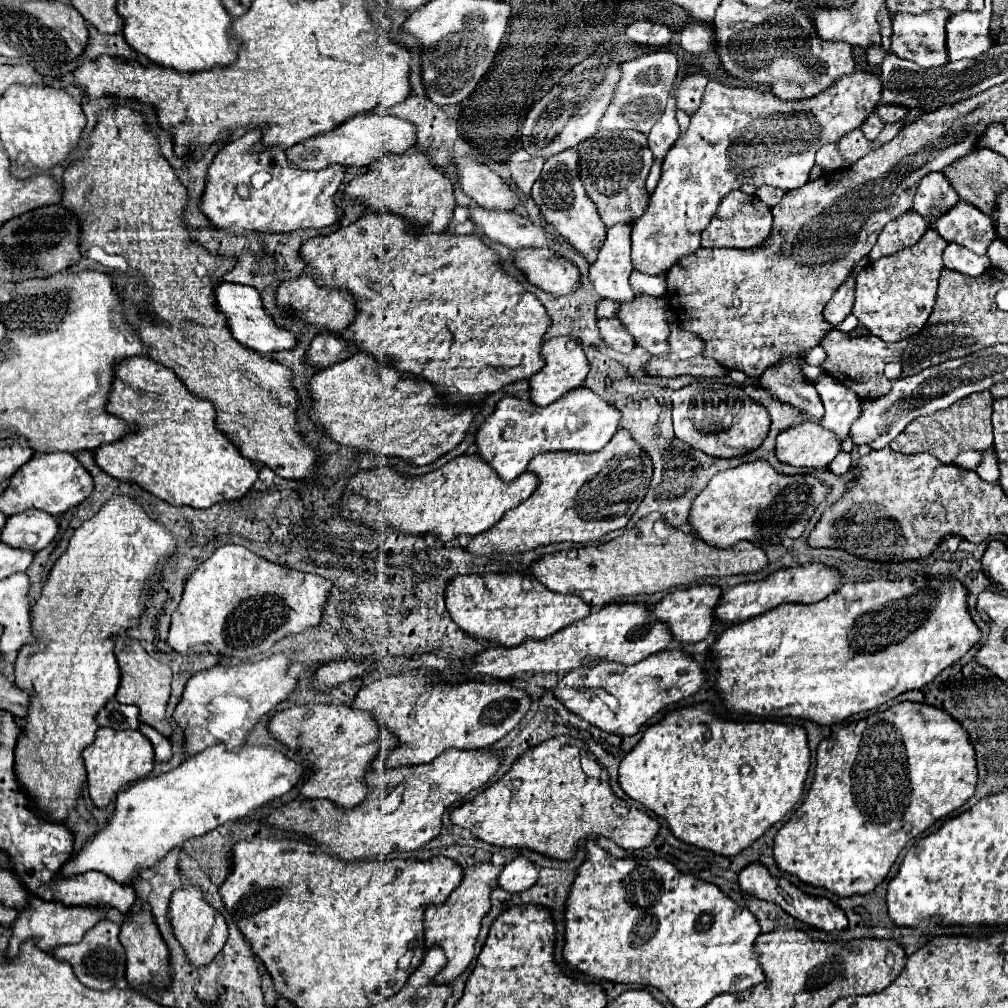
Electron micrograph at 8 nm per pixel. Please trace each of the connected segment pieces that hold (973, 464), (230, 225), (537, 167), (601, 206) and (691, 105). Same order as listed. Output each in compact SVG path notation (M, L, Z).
M963 452L963 454L957 456L955 464L963 466L967 470L975 470L981 464L981 460L983 460L983 454L981 452Z
M247 132L225 144L213 158L207 170L205 192L199 202L201 212L209 218L209 222L231 236L243 236L249 232L283 234L301 228L325 228L335 224L341 210L335 208L333 196L343 182L345 168L333 164L319 172L293 170L283 148L267 148L259 154L251 154L251 148L257 142L259 132Z
M517 150L517 152L511 154L511 158L509 158L511 178L525 196L531 194L531 186L539 178L539 174L543 170L543 164L545 164L543 158L533 158L523 150Z
M599 130L595 136L583 140L577 146L579 152L579 176L587 196L597 204L599 216L607 228L613 224L633 224L643 216L649 194L645 190L645 180L649 176L653 154L647 146L647 136L637 130Z
M691 74L691 76L685 76L681 82L677 82L675 84L677 108L685 110L691 116L699 108L707 82L709 82L707 76L701 76L701 74Z

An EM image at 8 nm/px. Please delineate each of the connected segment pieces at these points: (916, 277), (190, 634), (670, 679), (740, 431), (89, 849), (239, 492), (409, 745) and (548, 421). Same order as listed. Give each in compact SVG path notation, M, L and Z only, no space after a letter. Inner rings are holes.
M927 230L919 244L913 244L911 248L905 248L893 256L879 258L877 262L869 262L867 268L857 276L851 312L873 336L881 338L883 342L899 342L923 328L935 306L945 246L947 242L935 230Z
M227 544L213 552L187 580L183 600L177 610L171 614L171 628L167 644L179 654L217 654L235 660L251 660L261 654L267 654L271 646L297 632L305 632L311 626L317 626L321 620L323 604L331 590L331 582L317 574L303 574L289 570L285 566L267 562L265 558L253 554L245 546Z
M679 648L663 650L639 664L625 666L615 662L597 664L593 668L575 668L575 672L567 672L557 686L553 688L553 696L565 704L569 712L575 712L581 720L597 726L599 730L613 732L617 736L633 736L639 728L653 718L657 712L665 710L669 704L675 704L691 694L695 694L705 682L703 662L699 658L687 656ZM595 690L603 690L609 696L617 698L617 708L611 710Z
M701 380L675 390L671 398L675 436L679 436L679 440L687 442L691 448L701 450L713 458L737 458L759 448L771 426L767 410L753 402L735 384Z
M215 744L187 758L181 766L155 778L145 778L125 788L105 828L97 830L77 856L63 864L59 876L77 876L89 870L103 872L119 884L131 884L135 876L155 866L169 850L189 838L247 816L273 798L287 794L303 774L303 766L265 746L243 746L227 752Z
M133 356L115 364L113 388L109 392L105 410L121 418L127 424L129 434L113 444L99 446L93 456L95 464L109 476L123 482L133 482L173 506L209 508L223 500L239 500L257 480L255 464L243 458L239 454L239 448L215 428L215 406L207 400L193 396L185 388L185 384L181 384L173 370L153 362L147 356Z
M429 672L417 674L417 676L389 676L383 680L375 680L369 686L361 686L353 700L353 708L369 712L375 716L377 724L385 730L389 730L397 740L397 748L391 754L381 754L375 758L373 768L383 772L399 766L417 766L417 764L427 764L435 760L441 752L447 748L459 748L459 750L483 750L489 748L493 742L501 740L507 732L511 732L519 720L527 714L531 706L529 694L517 688L511 688L509 682L481 682L481 680L467 680L457 686L449 684L431 684Z
M583 386L567 392L565 396L561 396L559 400L549 404L547 408L539 408L531 402L521 402L519 398L505 396L503 400L497 402L495 410L477 428L475 454L479 454L483 458L483 462L487 462L503 482L511 482L525 472L529 460L537 454L543 454L543 452L597 452L597 450L601 450L617 432L619 416L621 414L617 408L613 408L611 404L601 400L595 392L591 392L589 388L583 388Z

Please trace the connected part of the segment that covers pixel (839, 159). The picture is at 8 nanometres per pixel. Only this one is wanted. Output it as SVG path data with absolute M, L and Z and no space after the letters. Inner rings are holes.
M827 144L823 148L819 148L817 156L815 156L815 162L825 166L827 170L839 170L839 168L845 168L845 162L843 162L843 156L841 152L837 150L835 144Z

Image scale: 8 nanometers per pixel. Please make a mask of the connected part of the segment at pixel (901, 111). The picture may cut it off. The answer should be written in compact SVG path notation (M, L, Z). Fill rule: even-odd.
M883 104L875 110L875 114L885 122L885 124L893 124L893 122L899 122L905 118L907 114L907 108L903 106L889 106L889 104Z

